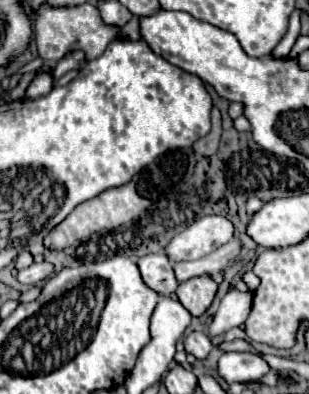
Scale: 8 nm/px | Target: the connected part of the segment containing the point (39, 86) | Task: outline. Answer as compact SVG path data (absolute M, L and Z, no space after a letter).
M37 72L31 86L27 88L27 98L39 98L53 88L53 78L49 72Z

